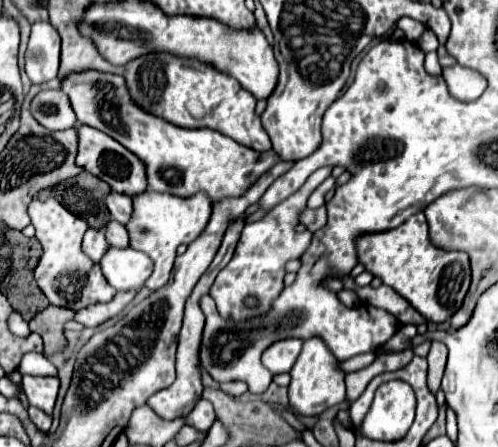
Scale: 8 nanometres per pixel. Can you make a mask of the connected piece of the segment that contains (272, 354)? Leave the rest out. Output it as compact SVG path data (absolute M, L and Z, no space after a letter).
M283 338L273 342L261 356L261 364L265 368L269 368L271 374L279 374L279 372L289 372L291 366L295 364L299 352L301 352L303 340L299 338Z

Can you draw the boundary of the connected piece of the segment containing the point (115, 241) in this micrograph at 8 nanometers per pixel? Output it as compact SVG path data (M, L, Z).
M111 222L109 228L105 228L105 236L107 236L107 242L111 246L117 246L117 248L129 246L129 232L119 222Z

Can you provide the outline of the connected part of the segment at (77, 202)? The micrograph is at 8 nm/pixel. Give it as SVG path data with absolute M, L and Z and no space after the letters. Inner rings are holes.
M81 172L55 186L55 198L79 218L85 218L91 228L105 228L111 220L105 198L111 192L109 184L89 172Z

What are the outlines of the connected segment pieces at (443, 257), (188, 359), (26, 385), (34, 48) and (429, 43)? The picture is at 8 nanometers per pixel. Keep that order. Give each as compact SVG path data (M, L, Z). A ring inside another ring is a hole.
M423 214L411 216L409 220L405 220L401 226L397 226L393 230L361 234L355 240L355 248L357 248L359 262L365 266L365 270L369 270L373 276L379 276L383 280L383 284L395 288L405 300L409 300L413 304L415 310L419 310L431 322L439 324L439 322L445 322L447 318L451 318L467 294L467 288L469 288L469 258L467 258L467 254L465 252L449 252L449 250L441 250L441 248L433 246L429 240L429 234L427 234L427 220Z
M237 218L235 226L231 226L231 228L225 232L223 242L221 242L219 250L217 250L217 254L215 254L211 266L209 266L209 268L205 270L205 274L199 278L197 286L193 288L193 292L191 292L191 296L189 296L189 300L187 300L187 304L185 304L185 318L183 318L183 328L181 328L181 334L179 334L179 348L177 348L177 380L173 382L173 386L169 386L169 388L165 388L165 390L159 392L159 400L169 400L169 420L175 420L175 418L179 418L179 416L187 416L187 414L195 408L197 400L201 398L203 384L201 384L199 350L201 350L201 336L203 336L205 316L203 316L203 312L201 312L201 308L199 308L199 300L201 300L203 294L209 292L209 288L211 288L211 284L213 284L217 272L219 272L221 268L225 268L227 262L231 260L233 250L235 250L235 244L237 244L237 234L241 232L241 228L243 228L243 220Z
M23 376L23 390L29 400L29 406L43 410L45 414L53 414L57 392L59 392L59 378L55 376Z
M43 20L35 22L25 52L25 72L33 84L45 84L57 78L61 40L57 30Z
M426 30L418 40L418 46L425 52L436 51L439 41L431 30Z

